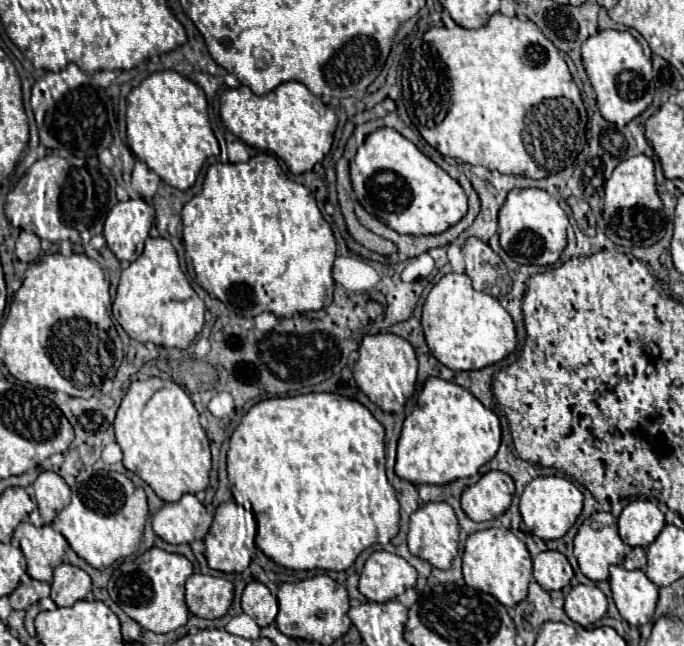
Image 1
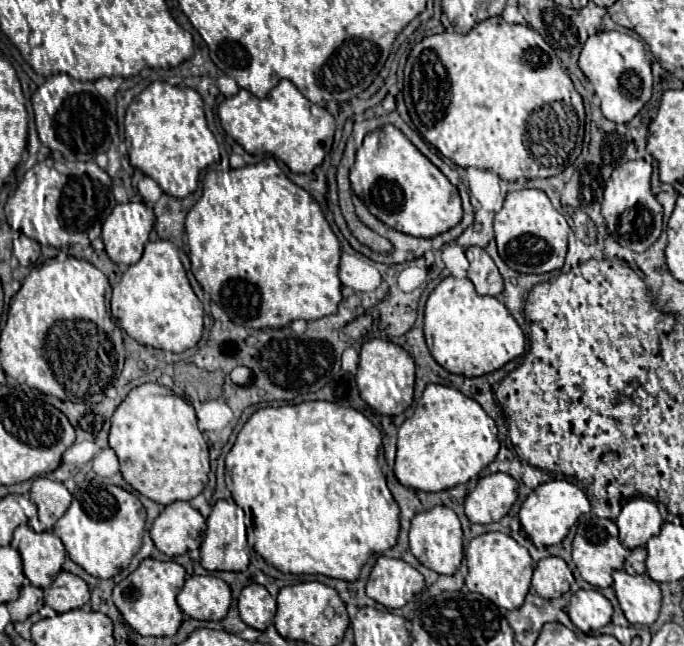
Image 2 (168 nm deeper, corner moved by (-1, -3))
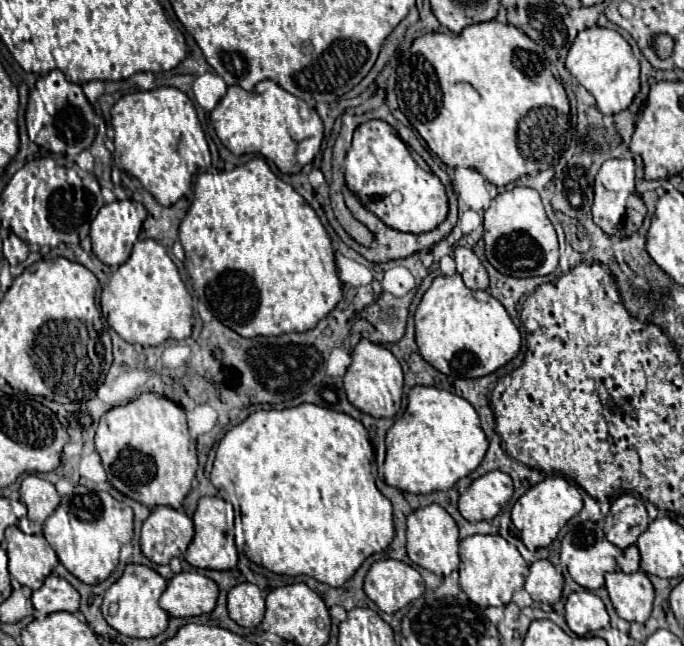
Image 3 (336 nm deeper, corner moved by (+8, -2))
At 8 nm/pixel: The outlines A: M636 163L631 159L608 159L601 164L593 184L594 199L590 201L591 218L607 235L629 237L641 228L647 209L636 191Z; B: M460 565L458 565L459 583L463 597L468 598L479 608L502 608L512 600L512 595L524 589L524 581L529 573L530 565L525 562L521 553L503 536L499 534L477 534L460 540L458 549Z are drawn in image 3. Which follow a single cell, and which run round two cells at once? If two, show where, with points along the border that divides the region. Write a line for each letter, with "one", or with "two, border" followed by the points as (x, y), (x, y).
A: one
B: one

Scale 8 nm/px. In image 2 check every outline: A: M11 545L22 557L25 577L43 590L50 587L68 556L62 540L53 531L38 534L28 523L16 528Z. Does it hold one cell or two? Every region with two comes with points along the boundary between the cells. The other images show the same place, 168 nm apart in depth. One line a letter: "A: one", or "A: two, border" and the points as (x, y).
A: one

